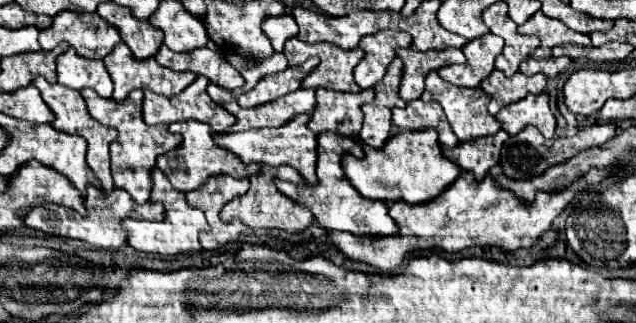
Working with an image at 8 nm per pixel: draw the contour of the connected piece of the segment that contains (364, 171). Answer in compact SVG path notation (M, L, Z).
M421 129L421 131L401 131L385 141L381 149L369 147L363 143L363 139L353 137L363 147L365 157L357 159L353 155L343 155L341 167L345 171L345 177L351 181L351 185L367 199L379 199L379 201L407 201L407 203L425 203L427 199L433 199L445 187L449 187L459 177L459 167L451 163L439 147L435 129Z

